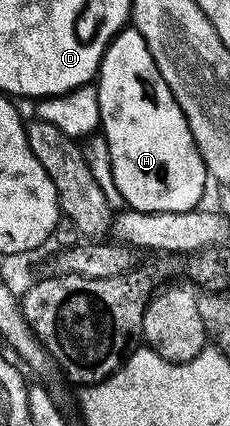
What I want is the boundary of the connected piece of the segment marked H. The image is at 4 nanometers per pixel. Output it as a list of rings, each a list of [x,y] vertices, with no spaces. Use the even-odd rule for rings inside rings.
[[[126,26],[114,36],[95,77],[100,131],[109,153],[115,186],[128,207],[144,212],[191,211],[205,196],[205,163],[191,138],[183,110],[151,58],[143,35]]]

